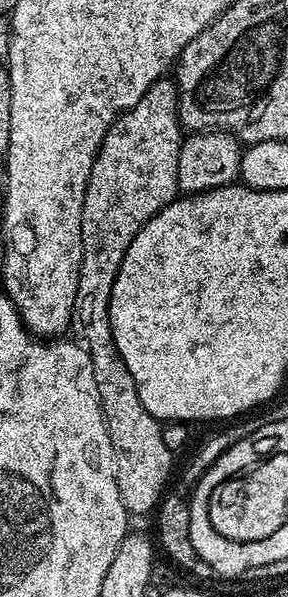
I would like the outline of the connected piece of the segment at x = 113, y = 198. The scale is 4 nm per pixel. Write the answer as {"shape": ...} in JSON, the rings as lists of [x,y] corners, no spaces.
{"shape":[[[164,78],[155,81],[153,86],[149,86],[141,102],[137,102],[137,106],[133,106],[128,112],[122,112],[111,123],[111,129],[107,131],[97,150],[93,170],[89,174],[85,206],[81,210],[81,278],[77,278],[77,302],[73,306],[70,331],[83,335],[81,340],[87,352],[91,358],[97,358],[101,366],[115,364],[119,356],[117,346],[113,342],[109,302],[113,294],[113,282],[125,258],[125,250],[129,250],[133,238],[137,238],[141,226],[145,226],[149,218],[153,218],[166,204],[172,204],[180,195],[177,182],[177,162],[181,143],[178,111],[179,92],[175,89],[174,79]]]}

